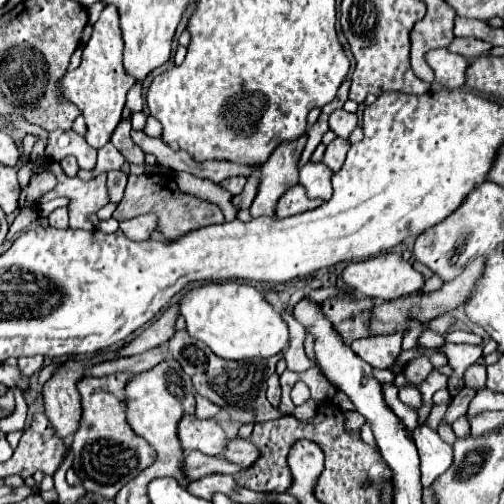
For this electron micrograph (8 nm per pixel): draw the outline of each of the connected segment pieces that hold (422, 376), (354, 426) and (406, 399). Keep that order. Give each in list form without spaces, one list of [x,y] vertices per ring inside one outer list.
[[[417,357],[417,359],[413,359],[413,361],[407,363],[407,367],[405,367],[403,373],[405,373],[405,377],[407,377],[411,383],[421,385],[431,371],[433,371],[431,361],[429,361],[427,357]]]
[[[345,411],[345,417],[347,417],[347,429],[353,433],[359,433],[365,423],[365,417],[361,417],[361,413],[355,413],[355,411]]]
[[[399,387],[399,401],[405,405],[411,405],[415,409],[421,407],[421,393],[419,389],[411,389],[411,387]]]

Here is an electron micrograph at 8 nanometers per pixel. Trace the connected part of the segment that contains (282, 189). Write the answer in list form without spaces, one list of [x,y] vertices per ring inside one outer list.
[[[305,137],[301,141],[295,141],[293,145],[285,145],[269,157],[269,161],[259,169],[259,193],[251,205],[251,217],[275,217],[277,201],[299,183],[299,157],[305,149]]]

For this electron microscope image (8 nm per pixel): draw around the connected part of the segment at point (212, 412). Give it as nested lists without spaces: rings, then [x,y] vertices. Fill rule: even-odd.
[[[195,395],[195,399],[197,399],[197,417],[199,419],[213,419],[221,411],[221,407],[213,405],[207,397]]]

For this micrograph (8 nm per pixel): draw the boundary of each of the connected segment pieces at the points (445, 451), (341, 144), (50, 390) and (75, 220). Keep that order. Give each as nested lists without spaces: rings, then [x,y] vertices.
[[[425,425],[413,431],[413,439],[421,457],[421,483],[429,487],[453,463],[453,445],[437,439],[437,433]]]
[[[337,137],[337,139],[327,147],[325,157],[323,157],[323,163],[325,163],[331,171],[337,173],[337,171],[343,167],[343,161],[345,161],[345,157],[347,157],[349,147],[351,147],[351,143],[349,143],[347,139],[339,139],[339,137]]]
[[[67,359],[43,385],[45,415],[49,417],[57,437],[61,439],[67,439],[77,431],[81,417],[81,397],[77,391],[77,383],[93,365],[93,361]]]
[[[51,163],[51,171],[57,177],[57,185],[53,191],[43,195],[41,203],[55,199],[55,197],[67,197],[71,227],[93,230],[93,223],[89,221],[89,215],[95,215],[103,205],[109,203],[109,193],[105,185],[107,173],[99,173],[91,181],[81,181],[79,177],[67,177],[63,169],[59,167],[59,163]]]

